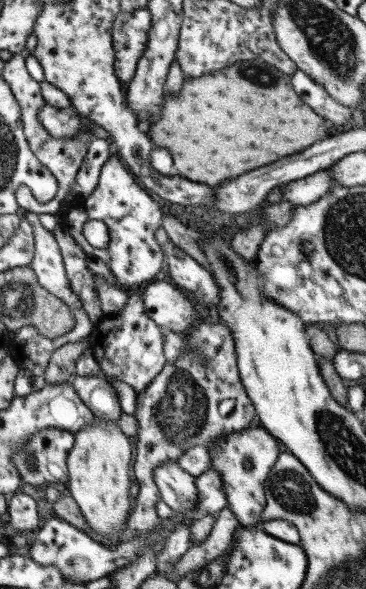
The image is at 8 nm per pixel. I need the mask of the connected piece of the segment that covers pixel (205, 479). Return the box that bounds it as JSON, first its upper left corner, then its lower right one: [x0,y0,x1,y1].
[189,470,225,520]

